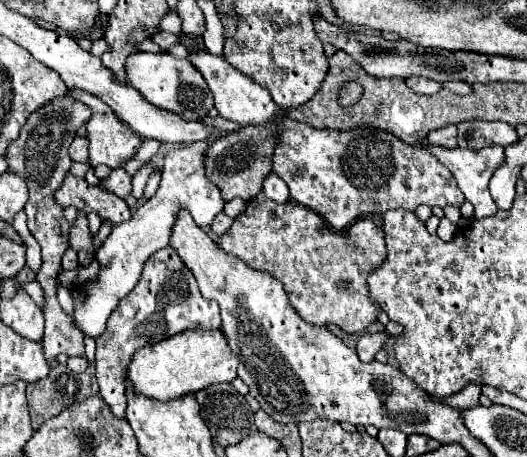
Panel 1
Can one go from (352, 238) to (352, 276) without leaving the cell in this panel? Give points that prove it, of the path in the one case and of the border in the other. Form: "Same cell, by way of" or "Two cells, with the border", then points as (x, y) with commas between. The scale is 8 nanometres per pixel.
Same cell, by way of (350, 271)

